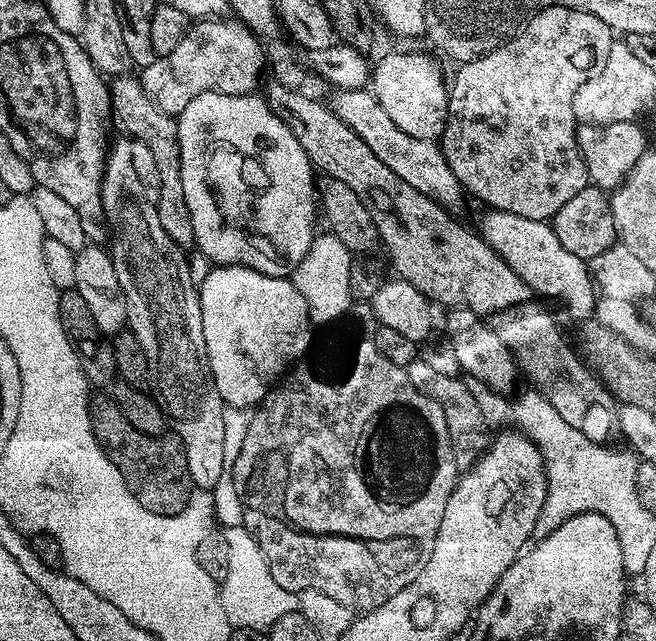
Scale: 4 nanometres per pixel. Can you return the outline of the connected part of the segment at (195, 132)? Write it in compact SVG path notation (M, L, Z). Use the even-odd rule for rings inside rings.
M251 91L246 92L199 92L188 104L186 104L181 111L178 113L178 119L176 120L176 134L178 136L178 150L180 151L180 170L182 174L182 194L186 194L186 210L190 210L190 226L192 227L192 238L195 247L200 247L200 252L205 256L206 259L212 260L213 265L219 266L222 264L241 264L247 268L253 268L258 270L262 274L267 276L284 276L285 273L289 271L297 261L301 260L306 253L308 253L308 248L314 242L314 231L312 232L312 223L318 220L318 200L317 200L317 185L314 183L314 176L312 180L312 175L314 175L314 169L310 158L306 154L306 150L302 150L302 146L298 142L298 138L294 138L294 134L290 134L290 128L282 122L282 118L278 118L270 110L267 99L263 95L252 96Z

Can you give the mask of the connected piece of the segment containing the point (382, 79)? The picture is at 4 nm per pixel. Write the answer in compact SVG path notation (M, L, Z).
M418 52L386 53L371 69L370 91L398 130L423 140L436 140L443 132L448 113L448 90L445 79L440 78L428 57Z

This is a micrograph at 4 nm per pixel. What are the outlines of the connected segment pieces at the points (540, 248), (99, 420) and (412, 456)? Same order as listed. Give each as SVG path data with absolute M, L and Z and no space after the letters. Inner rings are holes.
M488 210L485 213L478 227L479 235L508 263L510 270L514 270L514 274L518 274L518 278L522 278L522 282L526 282L533 293L540 295L541 292L544 296L561 300L574 319L590 319L596 308L598 293L588 272L588 265L570 254L562 242L558 242L551 223L522 218L509 212Z
M111 402L95 405L92 413L92 428L100 439L104 451L118 466L126 485L138 498L138 502L154 514L174 515L182 510L194 489L190 478L190 466L186 466L186 450L182 438L174 434L151 436L136 430Z
M371 339L360 340L357 344L332 340L329 344L322 345L309 360L299 360L291 365L287 375L251 413L245 441L242 442L241 452L234 462L234 485L244 507L243 527L258 542L270 566L270 574L274 574L274 582L278 582L282 590L294 593L318 590L334 598L334 601L363 614L382 606L387 600L394 598L398 590L410 586L410 582L414 582L414 578L422 574L426 562L430 562L434 554L434 538L438 538L438 526L442 526L442 514L446 514L446 502L456 489L456 454L452 450L450 434L446 430L446 418L440 407L421 394L410 382L407 371L383 356Z

